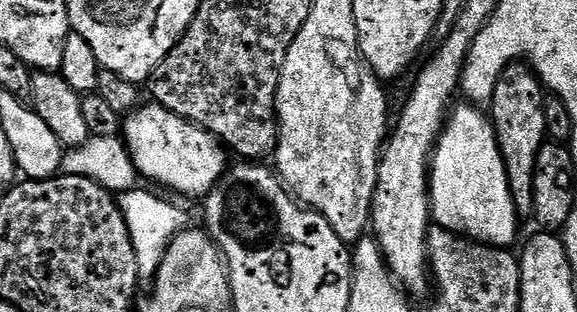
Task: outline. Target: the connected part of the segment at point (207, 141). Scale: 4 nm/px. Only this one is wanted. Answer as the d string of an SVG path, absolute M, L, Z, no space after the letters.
M154 102L144 103L122 121L121 136L144 181L156 180L183 196L206 197L225 171L223 163L228 153L224 145L204 128L198 128Z

